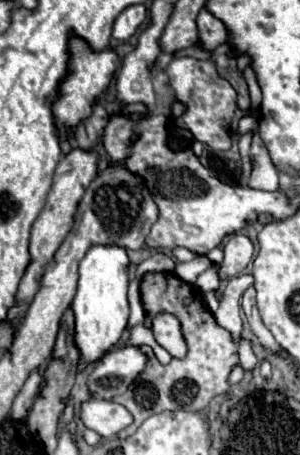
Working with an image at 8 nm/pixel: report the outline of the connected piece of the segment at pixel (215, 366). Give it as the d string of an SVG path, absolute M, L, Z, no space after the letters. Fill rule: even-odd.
M145 274L143 282L141 282L141 302L143 308L147 312L145 318L145 326L149 326L149 314L161 314L161 310L165 312L173 312L177 314L177 318L181 318L181 328L183 328L183 336L187 340L187 358L185 360L171 360L171 364L163 366L157 362L157 358L153 356L153 362L149 364L149 370L145 370L145 374L141 374L141 384L133 382L125 394L119 394L113 398L113 402L123 404L131 416L133 416L133 424L127 426L125 430L119 432L121 438L127 438L129 434L133 434L133 430L137 430L137 426L141 426L141 422L145 418L149 418L149 414L157 414L163 410L187 410L187 412L199 412L203 408L207 408L207 404L215 398L221 396L229 390L229 374L235 366L239 366L239 348L235 346L231 334L227 330L223 330L221 326L217 326L215 318L207 312L207 308L203 306L201 294L197 290L193 290L193 286L185 284L183 280L175 278L173 274Z

